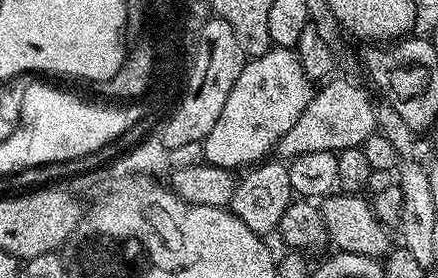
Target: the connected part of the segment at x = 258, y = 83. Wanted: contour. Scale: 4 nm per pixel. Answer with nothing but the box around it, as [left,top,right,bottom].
[202,48,313,172]

